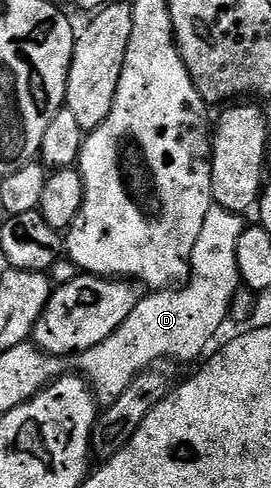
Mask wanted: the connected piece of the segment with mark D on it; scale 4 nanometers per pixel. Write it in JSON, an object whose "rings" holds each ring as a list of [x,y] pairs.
{"rings":[[[217,205],[210,207],[208,217],[204,217],[204,229],[200,229],[200,237],[196,237],[196,249],[190,258],[192,274],[185,286],[181,289],[167,289],[147,294],[147,299],[146,296],[139,298],[136,309],[128,313],[128,321],[124,321],[124,325],[120,325],[120,329],[116,329],[112,337],[108,337],[92,349],[81,352],[77,360],[79,361],[77,370],[85,376],[95,396],[103,404],[109,405],[118,399],[120,393],[124,393],[124,389],[128,389],[128,385],[132,385],[132,381],[138,375],[157,364],[154,363],[157,359],[199,358],[198,360],[201,360],[207,354],[206,346],[213,341],[214,334],[221,329],[222,322],[225,319],[227,321],[231,314],[231,303],[240,291],[236,247],[247,226],[247,220],[243,216]]]}

